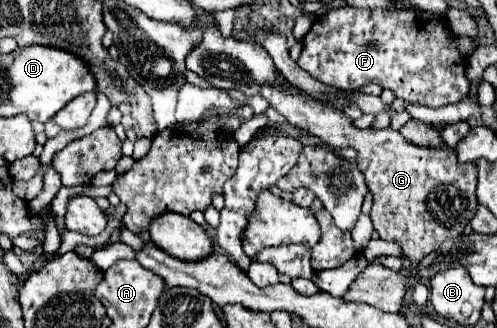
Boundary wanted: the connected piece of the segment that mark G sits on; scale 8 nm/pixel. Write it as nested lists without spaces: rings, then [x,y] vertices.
[[[262,86],[260,94],[292,126],[324,140],[324,144],[334,150],[352,146],[358,152],[356,164],[364,174],[368,190],[374,194],[370,210],[374,230],[382,240],[398,242],[402,256],[412,264],[438,250],[444,240],[460,236],[470,224],[470,218],[474,218],[474,210],[478,208],[476,166],[458,164],[452,148],[420,148],[406,142],[406,138],[392,128],[356,130],[350,118],[342,116],[338,110],[302,96],[284,96],[272,86]]]

